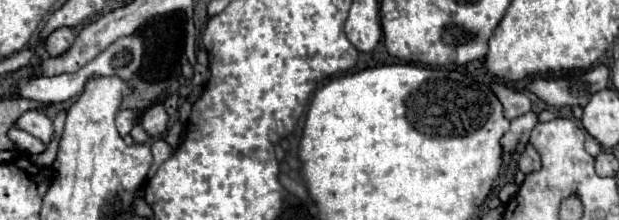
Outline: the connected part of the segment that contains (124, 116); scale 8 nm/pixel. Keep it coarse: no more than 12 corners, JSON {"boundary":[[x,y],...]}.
{"boundary":[[131,109],[119,111],[115,123],[125,137],[137,123],[137,113]]}

